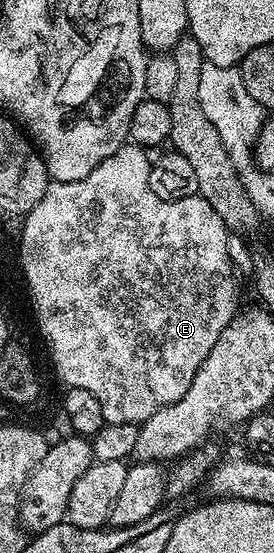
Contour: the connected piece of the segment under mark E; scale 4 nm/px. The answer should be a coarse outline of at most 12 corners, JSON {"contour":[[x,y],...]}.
{"contour":[[122,145],[17,259],[64,386],[175,405],[237,315],[229,231]]}

